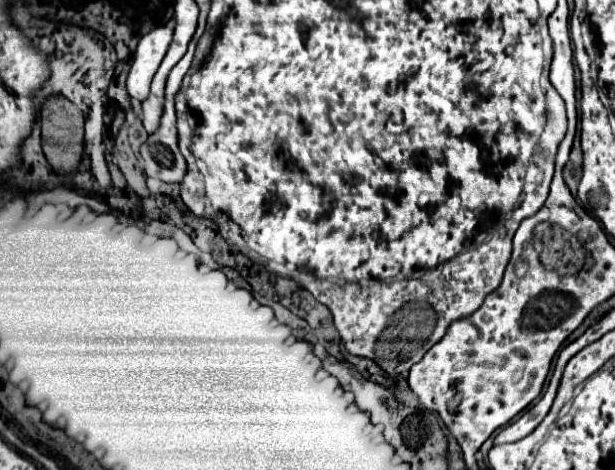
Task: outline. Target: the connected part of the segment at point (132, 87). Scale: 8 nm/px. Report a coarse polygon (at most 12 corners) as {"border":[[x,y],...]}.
{"border":[[170,25],[140,39],[126,89],[132,99],[148,97],[170,41]]}

